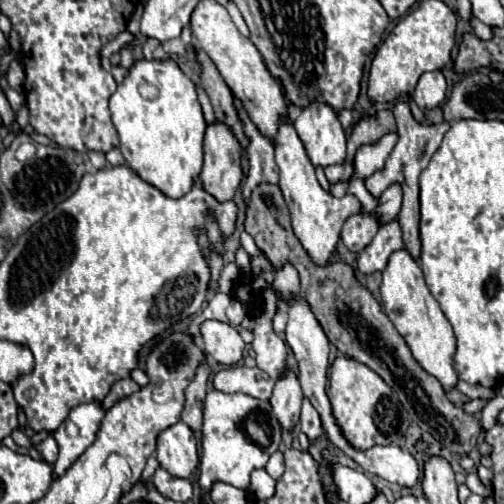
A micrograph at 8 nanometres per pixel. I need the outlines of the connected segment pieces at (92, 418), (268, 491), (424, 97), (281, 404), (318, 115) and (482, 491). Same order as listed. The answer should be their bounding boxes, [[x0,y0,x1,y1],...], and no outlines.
[[54,400,104,476],[248,470,276,500],[412,70,446,110],[270,366,302,430],[294,104,346,168],[466,472,492,496]]

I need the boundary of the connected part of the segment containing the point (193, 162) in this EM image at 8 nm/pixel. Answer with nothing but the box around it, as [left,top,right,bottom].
[110,60,206,198]

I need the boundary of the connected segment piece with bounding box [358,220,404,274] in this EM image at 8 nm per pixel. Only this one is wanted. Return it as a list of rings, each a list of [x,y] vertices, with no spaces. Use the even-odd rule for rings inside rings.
[[[392,220],[384,226],[380,226],[376,236],[372,238],[372,244],[368,244],[368,248],[364,248],[360,252],[358,270],[362,274],[372,274],[376,270],[384,270],[388,264],[388,256],[400,248],[404,248],[402,228],[400,228],[398,220]]]

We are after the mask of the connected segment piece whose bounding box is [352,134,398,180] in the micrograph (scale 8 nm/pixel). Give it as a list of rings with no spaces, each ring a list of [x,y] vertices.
[[[386,134],[378,144],[374,144],[374,146],[362,146],[356,152],[356,164],[354,164],[352,178],[364,180],[372,172],[380,170],[384,166],[384,160],[388,158],[390,150],[394,148],[396,140],[398,140],[396,134]]]

